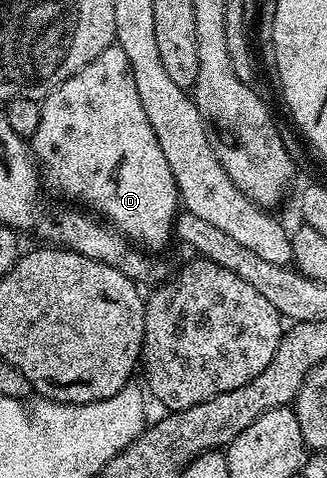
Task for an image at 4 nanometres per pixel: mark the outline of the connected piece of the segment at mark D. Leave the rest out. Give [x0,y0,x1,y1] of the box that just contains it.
[30,44,182,248]

